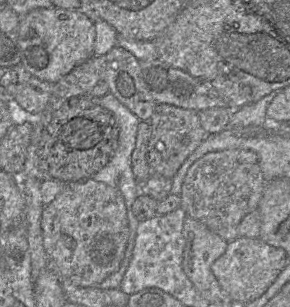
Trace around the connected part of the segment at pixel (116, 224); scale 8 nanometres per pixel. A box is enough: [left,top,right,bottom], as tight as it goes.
[41,178,129,286]

